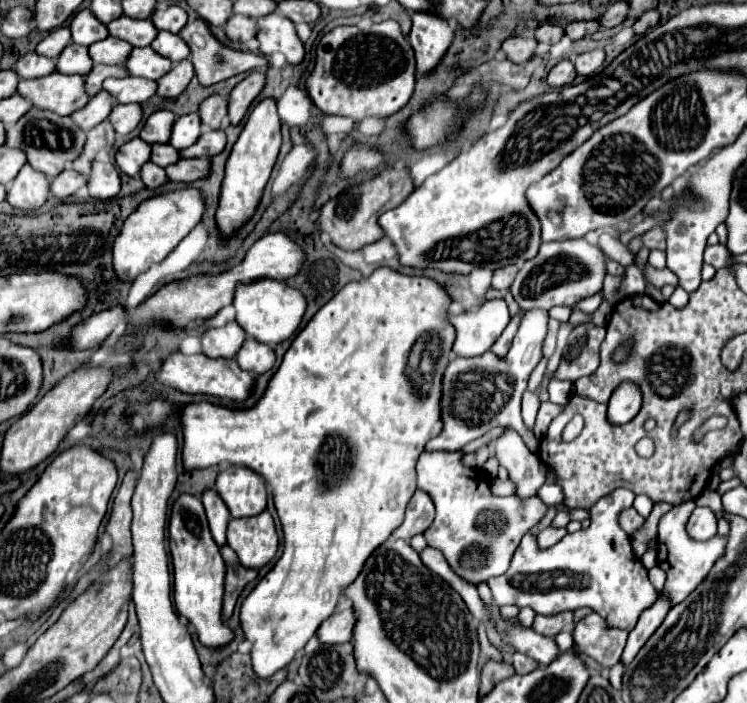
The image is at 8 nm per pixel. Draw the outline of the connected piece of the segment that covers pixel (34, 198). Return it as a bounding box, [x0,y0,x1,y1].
[7,164,49,210]

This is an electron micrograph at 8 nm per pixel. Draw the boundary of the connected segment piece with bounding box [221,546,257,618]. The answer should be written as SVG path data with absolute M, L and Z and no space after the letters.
M223 546L221 548L221 554L223 554L225 566L227 566L225 598L223 598L223 616L229 618L233 614L233 608L237 604L239 594L245 590L245 586L249 582L253 582L257 578L257 572L255 570L249 570L249 568L243 568L241 562L239 562L239 558L237 558L237 554L229 546Z

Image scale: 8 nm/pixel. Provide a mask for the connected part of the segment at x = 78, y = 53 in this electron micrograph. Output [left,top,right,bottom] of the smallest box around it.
[57,44,93,74]

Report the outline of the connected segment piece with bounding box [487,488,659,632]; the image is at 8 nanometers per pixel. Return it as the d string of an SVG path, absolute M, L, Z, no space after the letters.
M619 488L613 490L611 494L603 496L593 508L591 508L591 526L585 530L579 530L575 534L567 534L559 544L551 546L551 548L539 548L537 546L537 538L533 534L527 534L521 544L517 546L511 566L503 576L495 576L489 578L487 584L491 588L493 600L497 606L505 606L505 604L517 604L519 608L533 608L539 614L559 614L565 610L577 610L577 608L591 608L593 612L601 614L611 626L623 628L623 630L633 630L635 622L639 620L639 614L643 610L647 610L649 606L655 604L657 600L657 590L653 588L653 584L647 578L647 568L643 566L643 562L633 554L631 548L631 540L627 538L627 534L621 530L617 516L621 510L631 508L635 494L631 490Z

